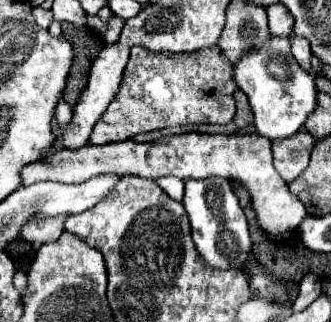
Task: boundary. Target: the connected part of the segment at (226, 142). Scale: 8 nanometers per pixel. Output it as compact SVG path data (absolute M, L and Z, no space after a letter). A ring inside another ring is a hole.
M183 133L173 135L167 143L137 143L133 139L109 143L109 145L83 145L81 149L59 149L39 163L31 163L21 171L23 185L35 181L61 181L61 183L83 183L97 175L137 175L147 179L159 177L179 177L187 179L205 179L205 177L223 177L239 181L251 193L255 203L255 213L259 225L271 233L281 235L299 227L301 219L307 217L305 207L297 197L291 195L287 183L277 175L273 167L271 141L261 135L203 135L203 133Z

